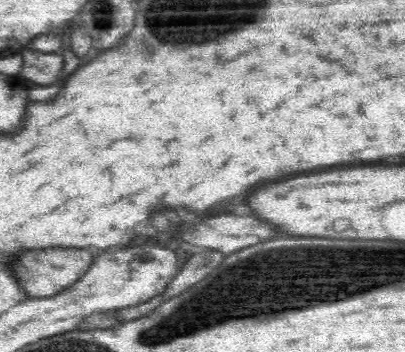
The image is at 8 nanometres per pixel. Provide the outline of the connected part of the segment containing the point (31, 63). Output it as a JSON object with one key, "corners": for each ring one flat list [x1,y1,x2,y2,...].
{"corners":[[23,49,19,54,24,59,24,68,20,72,20,78,36,82,36,85,48,86,48,84,54,84,61,76,64,68,61,52,46,53]]}

